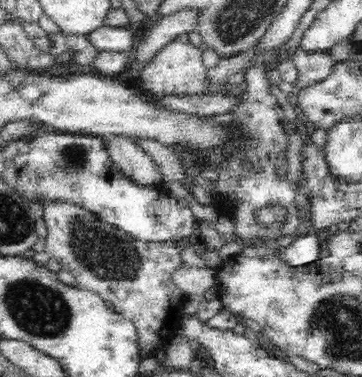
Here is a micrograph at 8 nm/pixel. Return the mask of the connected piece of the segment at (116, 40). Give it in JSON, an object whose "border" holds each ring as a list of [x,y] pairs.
{"border":[[[102,26],[87,37],[100,52],[132,52],[136,42],[130,27]]]}

